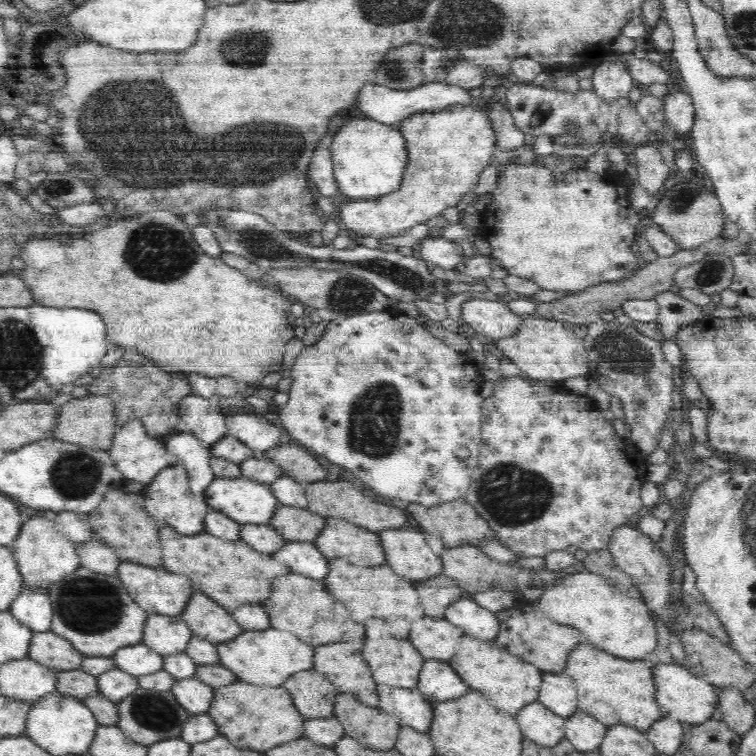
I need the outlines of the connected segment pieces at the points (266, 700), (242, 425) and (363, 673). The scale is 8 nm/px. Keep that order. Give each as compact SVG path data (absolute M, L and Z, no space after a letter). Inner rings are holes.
M246 682L232 684L228 688L218 688L216 690L216 702L210 706L208 714L216 720L220 734L226 736L234 746L240 746L240 748L264 752L264 750L270 750L278 744L292 742L294 738L302 736L304 718L298 714L298 710L292 704L290 694L284 688L252 686ZM226 694L234 694L234 696L228 698ZM246 710L252 710L252 714L248 716Z
M236 414L228 420L227 425L229 427L227 435L237 438L260 455L280 444L280 430L262 416Z
M338 644L318 646L314 652L314 670L322 675L340 692L352 693L360 702L368 706L379 706L376 695L377 682L372 678L372 671L366 660L358 654L338 654L334 652Z

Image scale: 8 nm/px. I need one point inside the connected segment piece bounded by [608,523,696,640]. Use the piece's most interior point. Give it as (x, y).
(635, 553)

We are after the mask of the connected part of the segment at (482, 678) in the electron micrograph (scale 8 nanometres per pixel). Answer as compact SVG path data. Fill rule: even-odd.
M464 635L448 663L469 688L480 691L489 698L490 704L502 712L510 712L512 716L538 698L544 672L502 650L493 640L483 641Z

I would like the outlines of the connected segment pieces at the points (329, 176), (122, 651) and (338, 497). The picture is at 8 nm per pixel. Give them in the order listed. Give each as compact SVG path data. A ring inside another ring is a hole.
M318 146L314 150L314 156L312 156L307 172L307 179L314 182L322 196L333 197L340 192L334 178L331 154L327 147Z
M141 642L118 649L112 657L116 667L136 678L162 670L165 659Z
M332 480L316 481L305 487L308 499L307 509L323 517L347 519L356 526L365 528L372 533L380 533L385 529L400 529L406 526L406 514L402 509L389 506L380 502L374 502L372 498L364 495L361 489L350 482L332 482Z

